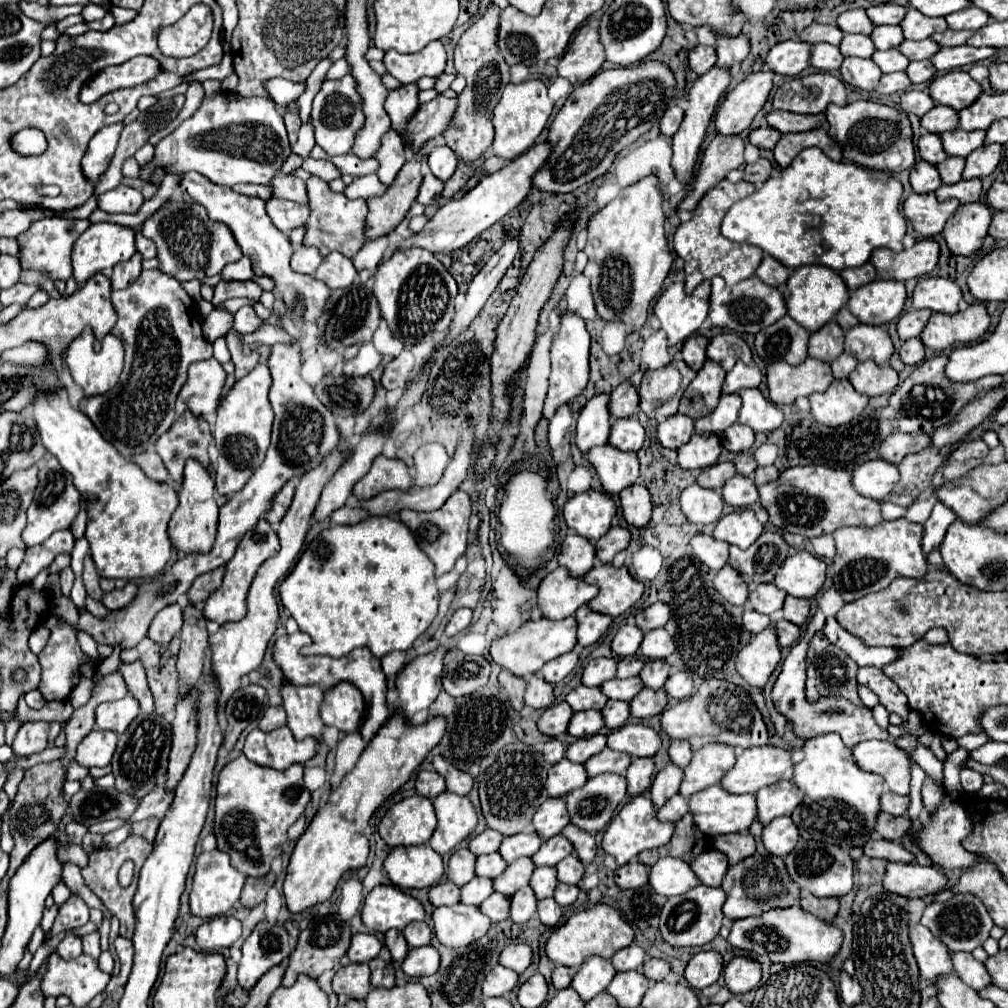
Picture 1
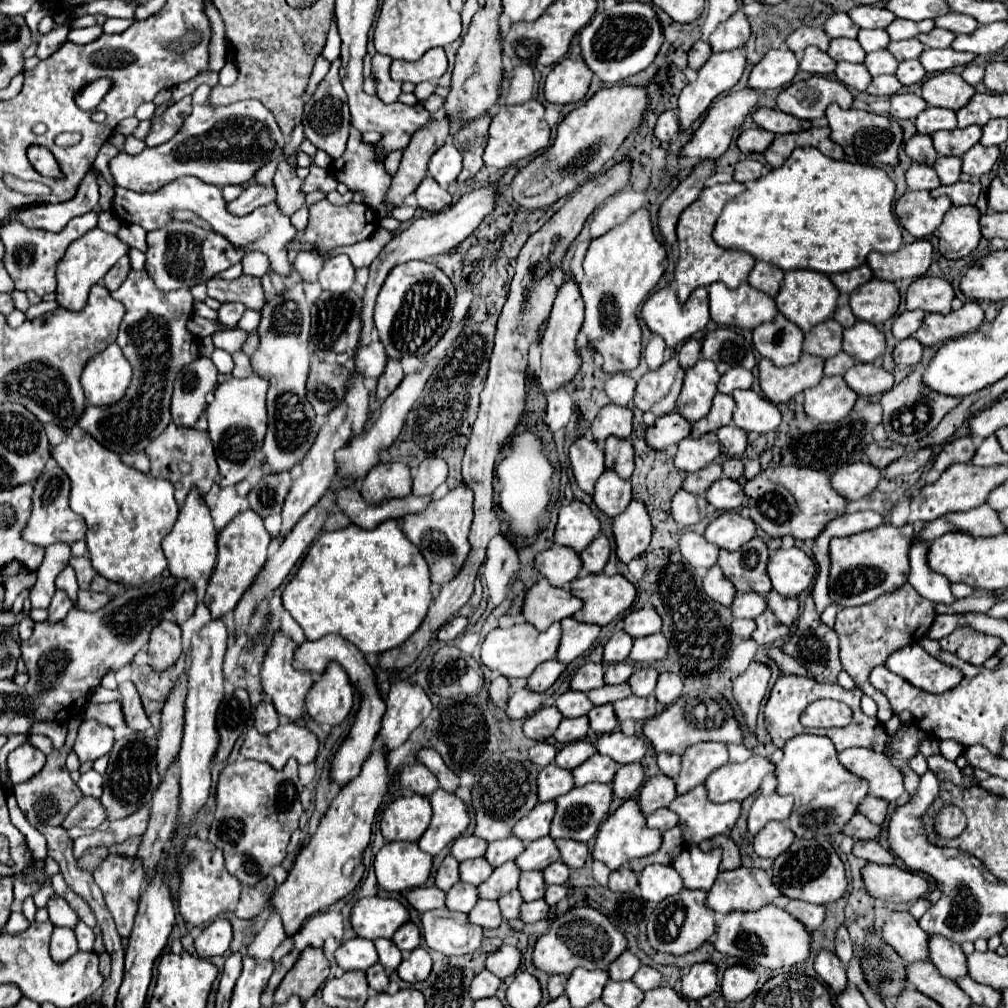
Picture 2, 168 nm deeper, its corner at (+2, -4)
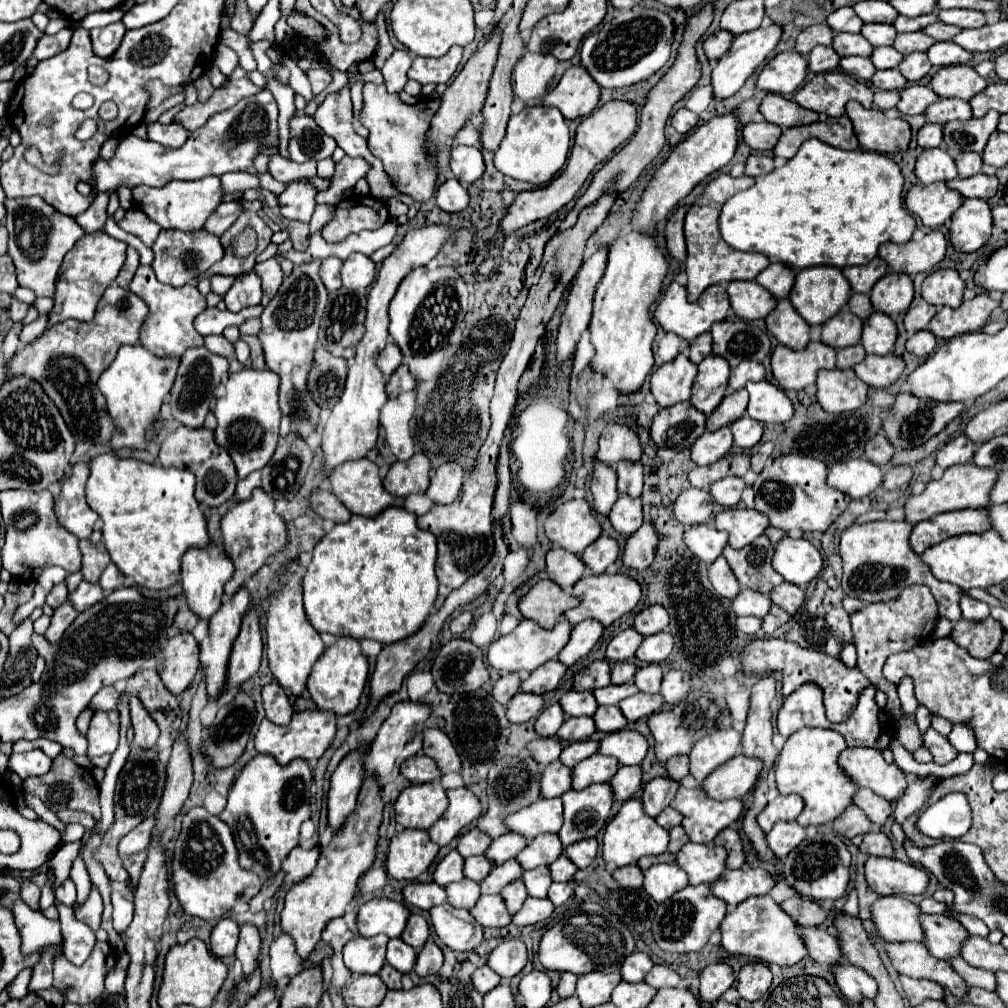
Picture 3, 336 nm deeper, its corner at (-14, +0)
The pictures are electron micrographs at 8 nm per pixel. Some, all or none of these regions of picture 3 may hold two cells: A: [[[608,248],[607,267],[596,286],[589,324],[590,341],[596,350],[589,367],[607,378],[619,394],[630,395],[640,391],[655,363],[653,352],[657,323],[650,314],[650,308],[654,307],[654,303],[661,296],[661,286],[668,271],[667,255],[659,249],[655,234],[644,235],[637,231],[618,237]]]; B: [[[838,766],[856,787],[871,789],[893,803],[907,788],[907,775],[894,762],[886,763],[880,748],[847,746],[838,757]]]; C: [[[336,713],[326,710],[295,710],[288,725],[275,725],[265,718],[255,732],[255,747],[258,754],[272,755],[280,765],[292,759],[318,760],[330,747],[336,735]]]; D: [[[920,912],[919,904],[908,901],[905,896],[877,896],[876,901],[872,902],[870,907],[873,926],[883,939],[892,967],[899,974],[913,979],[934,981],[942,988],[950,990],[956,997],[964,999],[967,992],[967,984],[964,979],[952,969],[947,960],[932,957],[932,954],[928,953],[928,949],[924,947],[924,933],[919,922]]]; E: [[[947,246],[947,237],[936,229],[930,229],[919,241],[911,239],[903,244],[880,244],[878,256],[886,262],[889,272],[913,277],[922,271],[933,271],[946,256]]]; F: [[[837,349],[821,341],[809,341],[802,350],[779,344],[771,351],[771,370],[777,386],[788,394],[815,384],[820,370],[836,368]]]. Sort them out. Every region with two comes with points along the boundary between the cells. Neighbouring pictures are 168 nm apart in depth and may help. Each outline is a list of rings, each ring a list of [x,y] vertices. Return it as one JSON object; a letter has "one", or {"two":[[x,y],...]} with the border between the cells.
{"A":"one","B":"one","C":"one","D":{"two":[[922,942],[906,940],[898,942],[886,941],[884,943]]},"E":"one","F":"one"}

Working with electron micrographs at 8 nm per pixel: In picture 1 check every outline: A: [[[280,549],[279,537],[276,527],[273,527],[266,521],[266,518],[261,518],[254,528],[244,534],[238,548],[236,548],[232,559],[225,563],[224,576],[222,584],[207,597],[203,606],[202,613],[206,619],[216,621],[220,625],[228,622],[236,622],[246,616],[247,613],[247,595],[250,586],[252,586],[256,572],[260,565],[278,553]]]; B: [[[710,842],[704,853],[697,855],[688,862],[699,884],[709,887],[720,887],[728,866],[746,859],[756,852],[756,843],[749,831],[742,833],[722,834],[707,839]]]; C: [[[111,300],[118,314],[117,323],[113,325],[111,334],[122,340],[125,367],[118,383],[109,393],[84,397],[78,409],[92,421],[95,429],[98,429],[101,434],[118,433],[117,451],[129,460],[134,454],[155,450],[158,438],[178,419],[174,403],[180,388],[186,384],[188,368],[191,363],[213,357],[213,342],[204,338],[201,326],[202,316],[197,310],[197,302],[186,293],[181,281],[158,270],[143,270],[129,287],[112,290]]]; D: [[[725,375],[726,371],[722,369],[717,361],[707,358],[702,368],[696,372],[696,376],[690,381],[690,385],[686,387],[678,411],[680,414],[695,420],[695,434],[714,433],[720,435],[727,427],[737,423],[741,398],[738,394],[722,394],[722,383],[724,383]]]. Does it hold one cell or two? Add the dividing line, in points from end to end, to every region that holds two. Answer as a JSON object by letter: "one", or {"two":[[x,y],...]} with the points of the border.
{"A":"one","B":{"two":[[707,848],[720,851],[725,856],[729,865]]},"C":"one","D":{"two":[[722,394],[711,411],[694,419]]}}

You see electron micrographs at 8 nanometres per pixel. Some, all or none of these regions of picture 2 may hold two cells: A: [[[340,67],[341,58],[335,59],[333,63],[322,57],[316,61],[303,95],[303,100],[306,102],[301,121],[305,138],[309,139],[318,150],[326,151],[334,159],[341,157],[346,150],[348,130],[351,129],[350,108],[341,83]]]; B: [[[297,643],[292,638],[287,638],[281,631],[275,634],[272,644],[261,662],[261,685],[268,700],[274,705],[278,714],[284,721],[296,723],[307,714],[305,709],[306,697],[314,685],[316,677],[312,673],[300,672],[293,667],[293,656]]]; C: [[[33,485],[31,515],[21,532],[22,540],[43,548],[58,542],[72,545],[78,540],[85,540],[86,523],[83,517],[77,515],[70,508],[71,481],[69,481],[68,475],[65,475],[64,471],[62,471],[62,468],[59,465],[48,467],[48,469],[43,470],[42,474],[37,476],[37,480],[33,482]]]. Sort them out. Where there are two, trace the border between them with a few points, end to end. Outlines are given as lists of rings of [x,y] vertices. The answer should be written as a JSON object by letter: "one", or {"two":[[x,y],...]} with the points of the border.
{"A":{"two":[[331,63],[327,72],[306,101]]},"B":"one","C":"one"}

